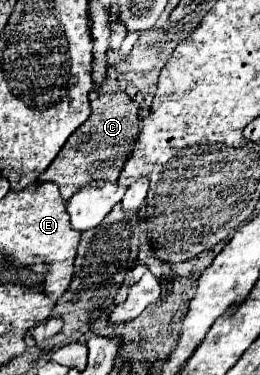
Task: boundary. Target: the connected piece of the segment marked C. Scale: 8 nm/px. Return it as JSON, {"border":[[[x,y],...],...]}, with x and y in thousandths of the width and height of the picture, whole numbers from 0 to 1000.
{"border":[[[488,248],[388,253],[350,269],[350,291],[358,301],[327,333],[312,333],[312,344],[265,365],[219,429],[204,429],[150,472],[154,483],[227,493],[250,536],[265,536],[273,520],[312,499],[388,499],[404,488],[442,488],[535,355],[535,280]]]}

